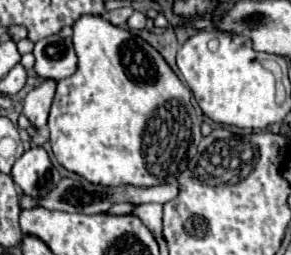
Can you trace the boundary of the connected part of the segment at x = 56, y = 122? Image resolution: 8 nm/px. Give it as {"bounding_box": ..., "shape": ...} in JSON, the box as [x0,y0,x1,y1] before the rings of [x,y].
{"bounding_box":[49,16,201,186],"shape":[[[81,16],[73,26],[73,48],[79,58],[77,70],[73,76],[63,78],[57,82],[51,114],[49,114],[49,130],[51,130],[51,146],[57,162],[79,174],[81,178],[89,180],[91,184],[105,184],[105,186],[117,186],[117,184],[133,184],[133,186],[157,186],[157,184],[177,184],[177,176],[187,168],[189,160],[197,154],[197,144],[201,142],[201,122],[195,114],[195,108],[191,104],[191,90],[177,78],[177,74],[171,70],[171,66],[165,62],[165,58],[143,38],[131,34],[125,28],[113,26],[109,20],[101,16]]]}

